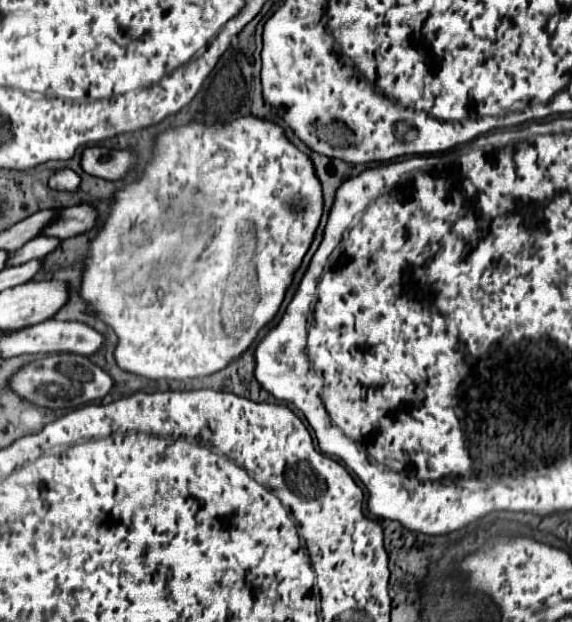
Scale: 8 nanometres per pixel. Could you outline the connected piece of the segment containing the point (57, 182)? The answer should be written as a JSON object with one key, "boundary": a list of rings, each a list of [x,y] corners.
{"boundary":[[[59,169],[59,171],[55,171],[53,175],[51,175],[51,179],[49,179],[49,187],[51,189],[59,189],[59,191],[73,191],[73,189],[77,189],[79,187],[79,175],[75,173],[75,171],[71,171],[71,169]]]}

